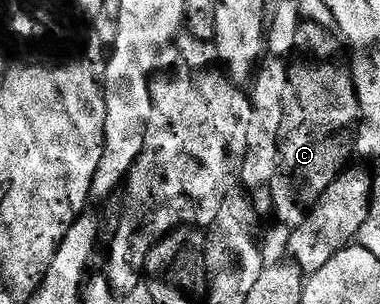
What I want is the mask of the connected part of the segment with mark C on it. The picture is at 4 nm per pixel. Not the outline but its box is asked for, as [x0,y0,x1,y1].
[272,20,362,228]

